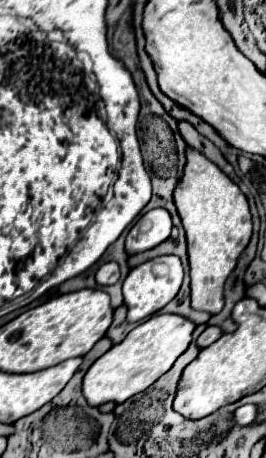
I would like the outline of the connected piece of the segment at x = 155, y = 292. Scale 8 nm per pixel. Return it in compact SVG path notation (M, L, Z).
M157 256L145 264L131 268L127 278L123 280L123 298L127 306L127 320L139 322L157 310L161 310L167 302L175 298L183 282L183 266L177 256Z

